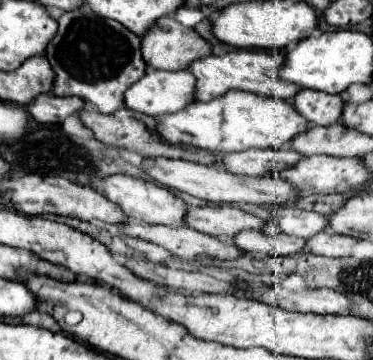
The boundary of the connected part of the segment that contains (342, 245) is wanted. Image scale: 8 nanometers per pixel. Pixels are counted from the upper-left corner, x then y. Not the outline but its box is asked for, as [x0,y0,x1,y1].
[307,230,357,258]

